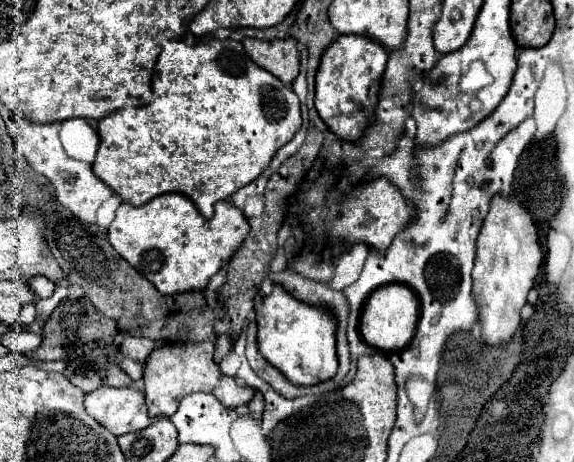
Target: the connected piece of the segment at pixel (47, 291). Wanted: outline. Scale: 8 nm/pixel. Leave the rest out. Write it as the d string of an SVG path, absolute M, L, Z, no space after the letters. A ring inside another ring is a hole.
M37 277L37 279L31 279L29 285L33 287L33 291L37 291L37 295L41 295L41 299L47 299L53 295L55 291L55 283L45 279L45 277Z

